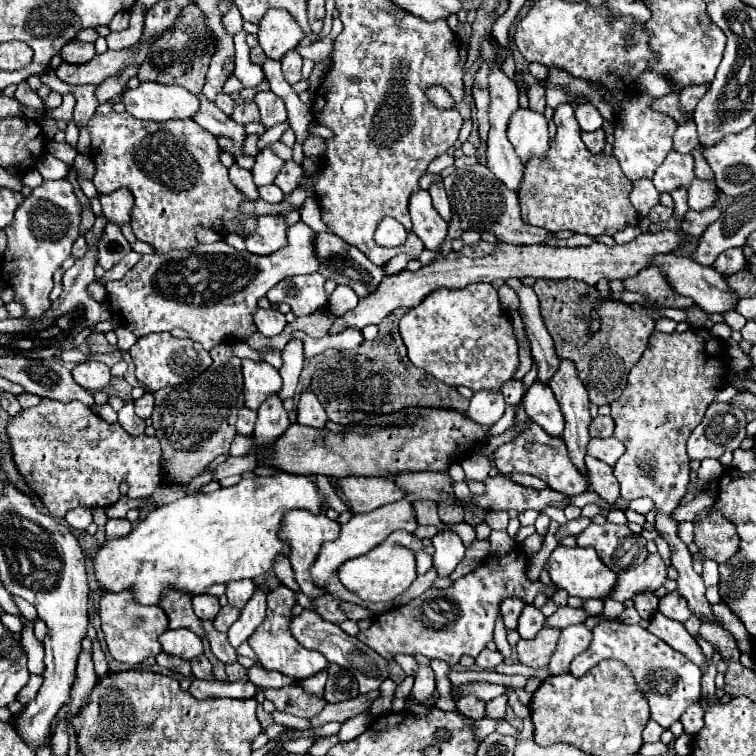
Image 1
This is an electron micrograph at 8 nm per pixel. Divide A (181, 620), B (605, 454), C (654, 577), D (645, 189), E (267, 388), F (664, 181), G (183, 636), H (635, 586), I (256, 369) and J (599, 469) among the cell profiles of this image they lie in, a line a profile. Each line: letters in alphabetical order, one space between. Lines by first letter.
A
B
C H
D
E I
F
G
J

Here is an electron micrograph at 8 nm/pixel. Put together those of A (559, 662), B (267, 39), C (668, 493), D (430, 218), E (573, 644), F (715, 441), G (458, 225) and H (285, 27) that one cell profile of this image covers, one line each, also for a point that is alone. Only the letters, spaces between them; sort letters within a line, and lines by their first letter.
A E
B H
C
D
F
G

